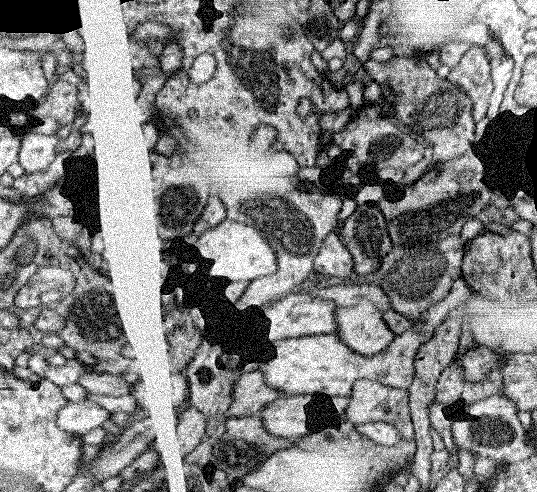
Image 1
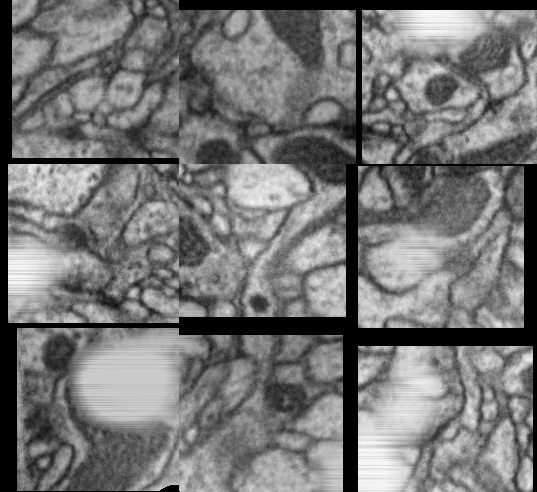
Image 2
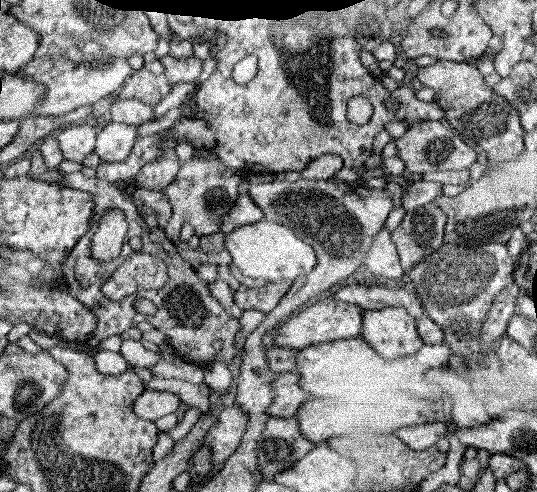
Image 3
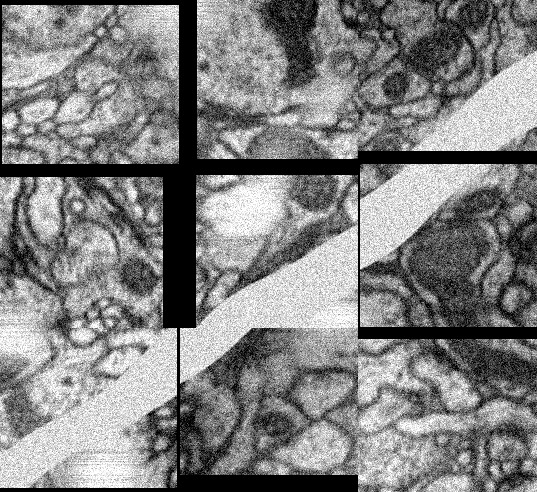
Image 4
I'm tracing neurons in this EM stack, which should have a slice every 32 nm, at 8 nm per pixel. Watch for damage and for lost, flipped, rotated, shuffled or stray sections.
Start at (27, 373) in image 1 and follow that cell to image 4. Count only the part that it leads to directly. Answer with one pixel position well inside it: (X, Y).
(83, 337)

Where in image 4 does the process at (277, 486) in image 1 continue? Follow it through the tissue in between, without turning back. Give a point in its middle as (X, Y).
(320, 447)

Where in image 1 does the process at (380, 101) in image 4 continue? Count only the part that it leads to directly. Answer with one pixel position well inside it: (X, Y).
(370, 143)

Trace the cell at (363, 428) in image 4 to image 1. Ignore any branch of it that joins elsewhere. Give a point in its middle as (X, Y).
(369, 402)

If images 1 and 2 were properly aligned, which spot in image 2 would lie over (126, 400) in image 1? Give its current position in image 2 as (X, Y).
(201, 344)

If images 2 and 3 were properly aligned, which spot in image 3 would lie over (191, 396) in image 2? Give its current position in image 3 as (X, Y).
(185, 442)

